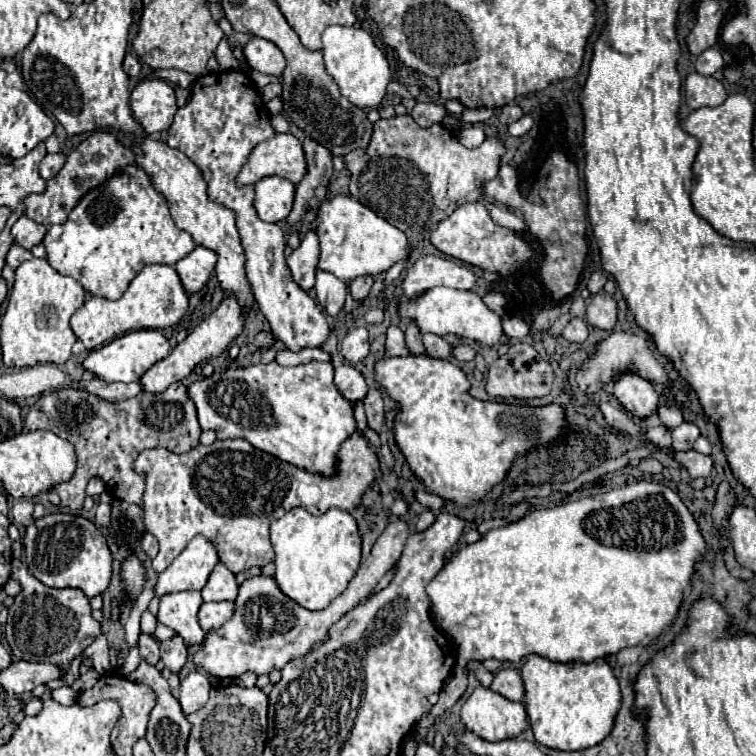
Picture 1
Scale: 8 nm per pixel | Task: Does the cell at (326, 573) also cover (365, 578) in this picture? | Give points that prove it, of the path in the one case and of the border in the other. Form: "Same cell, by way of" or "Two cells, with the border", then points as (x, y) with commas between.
Two cells, with the border (313, 611), (325, 609), (338, 595), (341, 595), (348, 588), (350, 581), (359, 569), (362, 559)

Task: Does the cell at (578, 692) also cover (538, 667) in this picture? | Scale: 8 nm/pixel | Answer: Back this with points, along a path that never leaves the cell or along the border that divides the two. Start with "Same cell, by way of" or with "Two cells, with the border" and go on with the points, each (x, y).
Same cell, by way of (556, 691)

